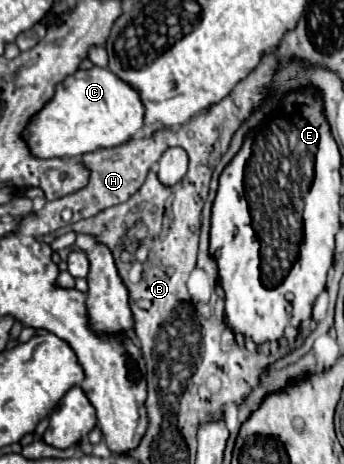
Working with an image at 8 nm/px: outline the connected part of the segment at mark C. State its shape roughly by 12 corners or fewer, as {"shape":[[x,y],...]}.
{"shape":[[112,71],[68,75],[22,131],[38,159],[118,147],[142,129]]}

